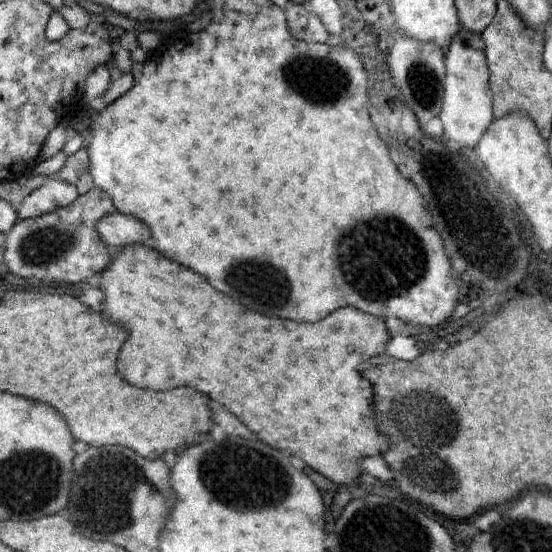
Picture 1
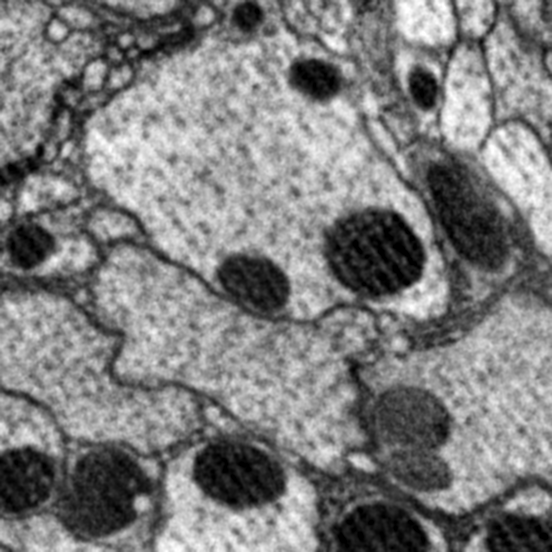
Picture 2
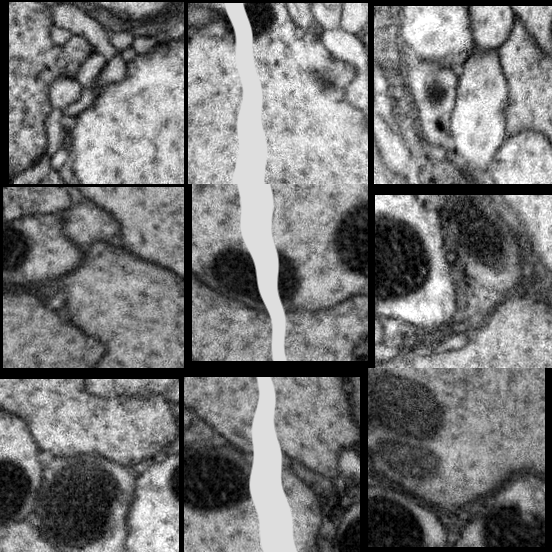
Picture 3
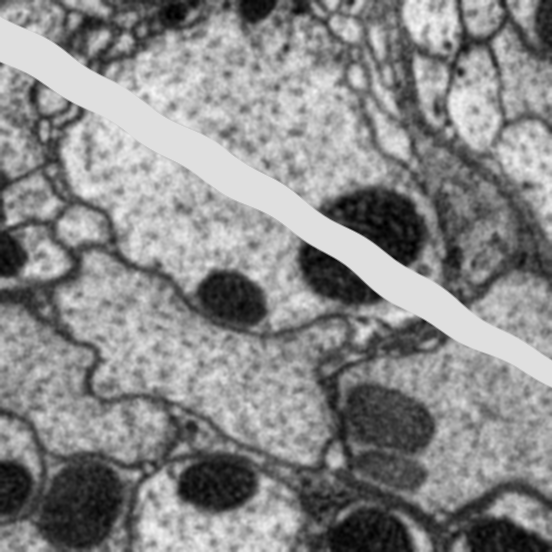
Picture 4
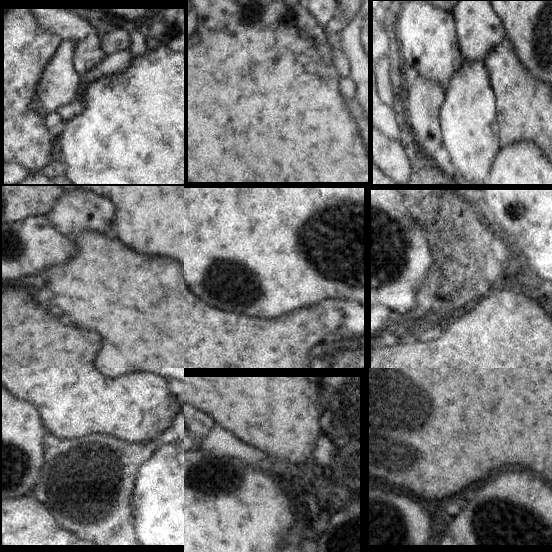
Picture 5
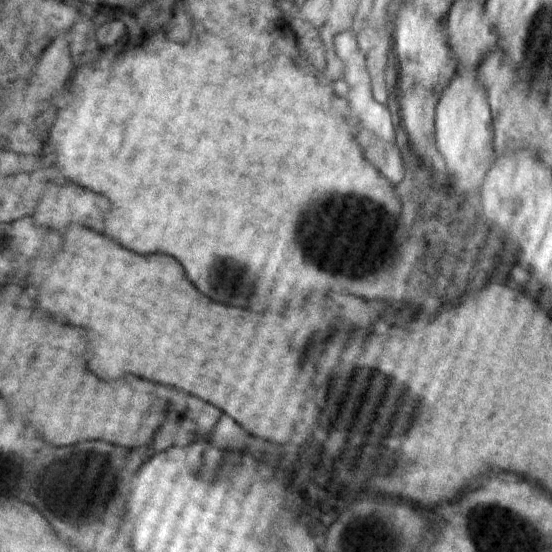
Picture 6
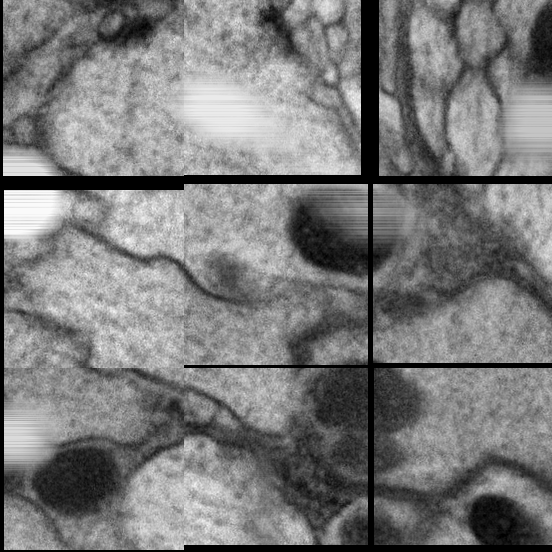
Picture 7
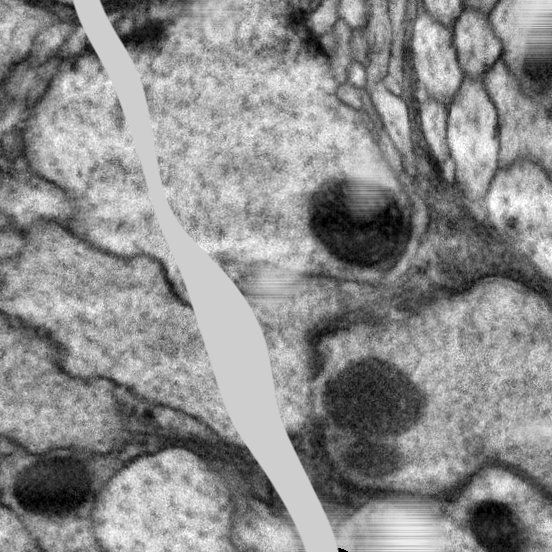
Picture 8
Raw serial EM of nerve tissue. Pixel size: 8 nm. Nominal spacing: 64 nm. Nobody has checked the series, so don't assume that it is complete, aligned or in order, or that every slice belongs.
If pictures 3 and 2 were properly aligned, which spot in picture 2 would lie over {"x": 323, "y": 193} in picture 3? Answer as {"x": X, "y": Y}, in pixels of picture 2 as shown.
{"x": 304, "y": 202}

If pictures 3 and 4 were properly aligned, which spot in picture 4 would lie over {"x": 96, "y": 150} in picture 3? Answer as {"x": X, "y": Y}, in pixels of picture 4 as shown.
{"x": 92, "y": 160}

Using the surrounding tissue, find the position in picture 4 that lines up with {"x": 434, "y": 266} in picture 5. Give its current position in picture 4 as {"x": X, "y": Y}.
{"x": 442, "y": 243}

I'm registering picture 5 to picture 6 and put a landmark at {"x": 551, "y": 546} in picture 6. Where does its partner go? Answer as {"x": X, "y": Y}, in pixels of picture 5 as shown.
{"x": 551, "y": 538}

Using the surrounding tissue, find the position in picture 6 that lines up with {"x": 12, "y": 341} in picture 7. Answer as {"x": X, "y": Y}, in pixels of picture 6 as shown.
{"x": 8, "y": 336}

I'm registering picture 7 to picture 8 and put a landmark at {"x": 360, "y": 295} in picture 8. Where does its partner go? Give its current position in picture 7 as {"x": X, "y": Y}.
{"x": 338, "y": 299}

